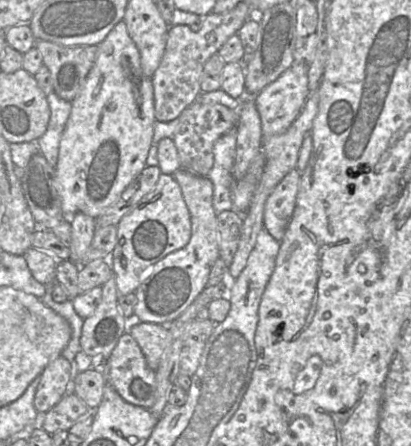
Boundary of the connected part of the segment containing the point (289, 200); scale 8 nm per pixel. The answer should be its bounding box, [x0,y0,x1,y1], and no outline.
[264,171,300,242]

